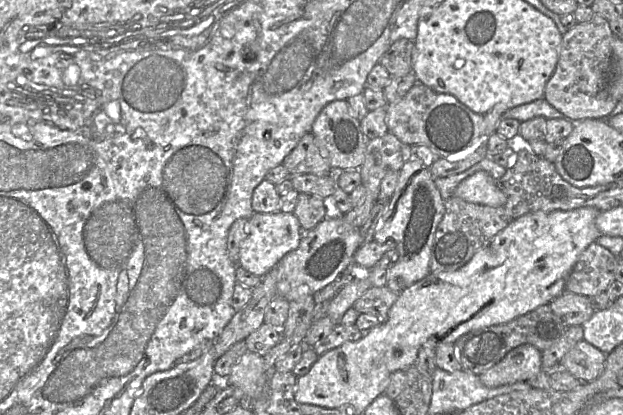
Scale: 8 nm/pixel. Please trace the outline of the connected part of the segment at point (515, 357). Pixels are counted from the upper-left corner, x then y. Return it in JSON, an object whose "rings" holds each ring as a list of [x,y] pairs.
{"rings":[[[522,344],[510,350],[496,365],[479,374],[481,383],[488,388],[528,381],[541,367],[542,352],[531,344]]]}

